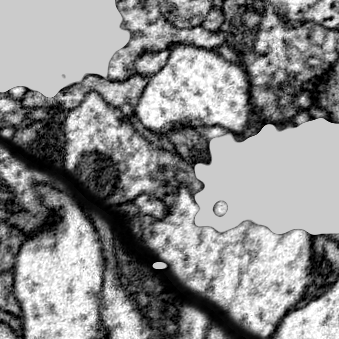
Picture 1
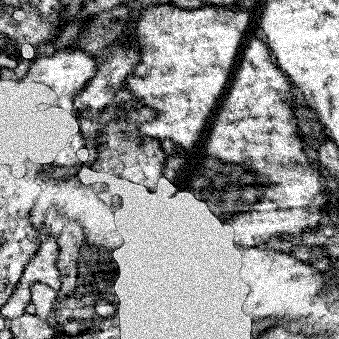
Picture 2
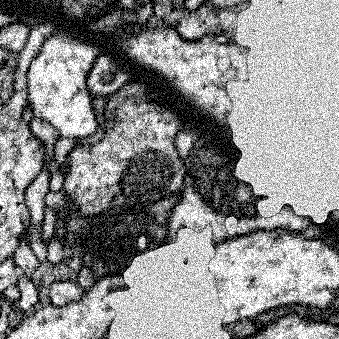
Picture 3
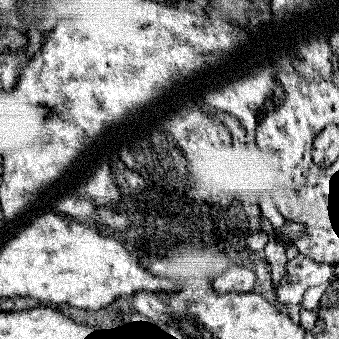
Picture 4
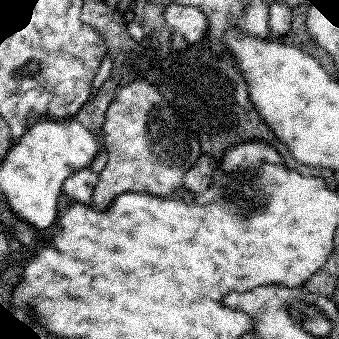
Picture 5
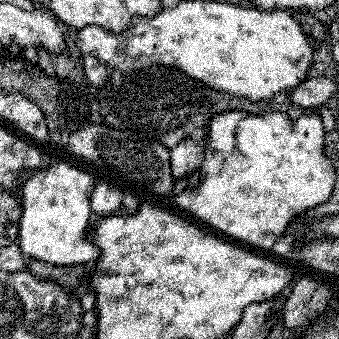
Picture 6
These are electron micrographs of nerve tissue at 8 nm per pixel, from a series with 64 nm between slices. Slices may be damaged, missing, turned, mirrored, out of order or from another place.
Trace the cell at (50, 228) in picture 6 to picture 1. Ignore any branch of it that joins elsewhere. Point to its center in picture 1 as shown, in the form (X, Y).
(193, 89)

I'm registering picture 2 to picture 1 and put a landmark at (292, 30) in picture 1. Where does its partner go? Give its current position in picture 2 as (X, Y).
(11, 0)

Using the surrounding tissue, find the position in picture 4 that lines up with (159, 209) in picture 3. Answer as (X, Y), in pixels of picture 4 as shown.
(148, 195)

